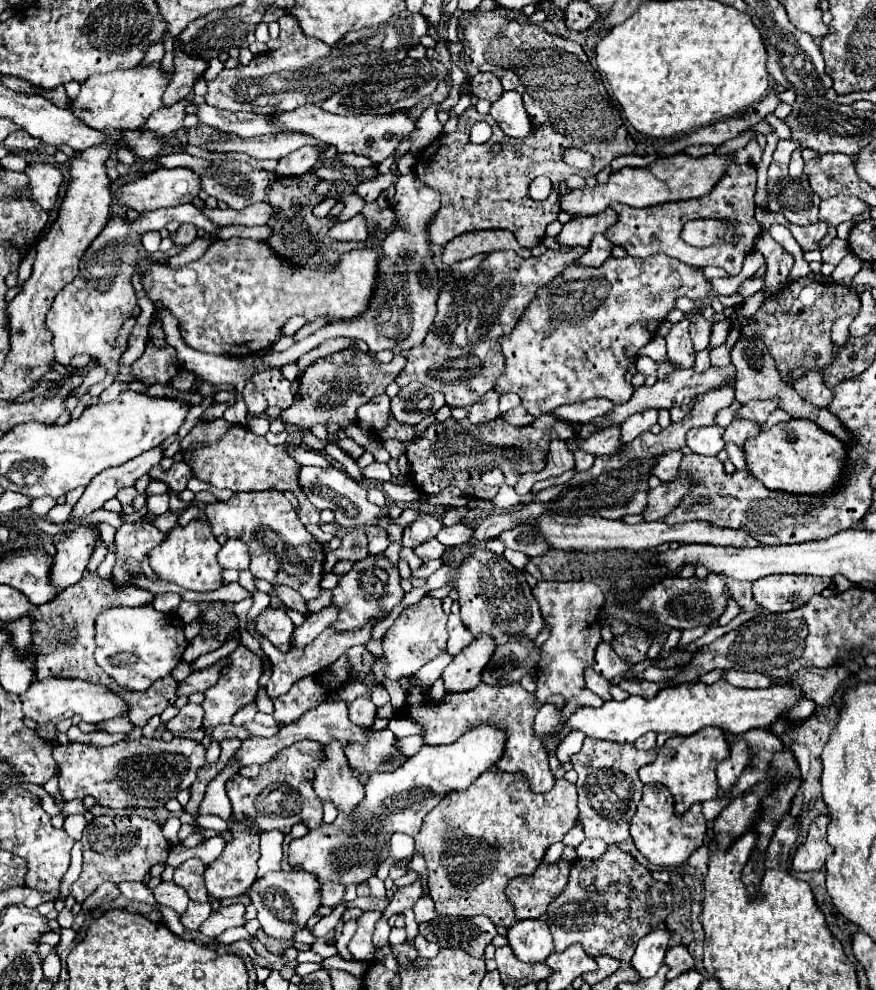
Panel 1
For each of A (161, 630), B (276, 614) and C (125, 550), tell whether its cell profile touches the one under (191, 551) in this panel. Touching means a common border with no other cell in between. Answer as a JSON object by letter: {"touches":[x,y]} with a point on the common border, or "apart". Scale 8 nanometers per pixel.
{"A":"apart","B":"apart","C":{"touches":[157,545]}}

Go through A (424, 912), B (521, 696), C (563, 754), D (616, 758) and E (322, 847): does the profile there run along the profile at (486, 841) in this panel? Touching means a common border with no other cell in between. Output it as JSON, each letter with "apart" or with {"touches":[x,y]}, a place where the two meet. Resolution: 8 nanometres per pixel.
{"A":{"touches":[433,906]},"B":{"touches":[527,779]},"C":"apart","D":{"touches":[577,801]},"E":{"touches":[449,793]}}

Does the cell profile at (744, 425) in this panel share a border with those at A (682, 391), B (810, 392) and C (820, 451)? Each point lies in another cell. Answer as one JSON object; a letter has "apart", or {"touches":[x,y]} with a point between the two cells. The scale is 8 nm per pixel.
{"A":"apart","B":"apart","C":{"touches":[750,437]}}

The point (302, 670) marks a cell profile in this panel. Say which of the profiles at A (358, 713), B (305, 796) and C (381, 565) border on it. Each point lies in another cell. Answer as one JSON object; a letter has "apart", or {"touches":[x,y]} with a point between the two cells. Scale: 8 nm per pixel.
{"A":"apart","B":"apart","C":{"touches":[346,630]}}

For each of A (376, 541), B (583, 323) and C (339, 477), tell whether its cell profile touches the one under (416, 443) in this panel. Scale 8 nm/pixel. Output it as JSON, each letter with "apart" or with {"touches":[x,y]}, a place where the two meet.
{"A":"apart","B":{"touches":[544,413]},"C":"apart"}

